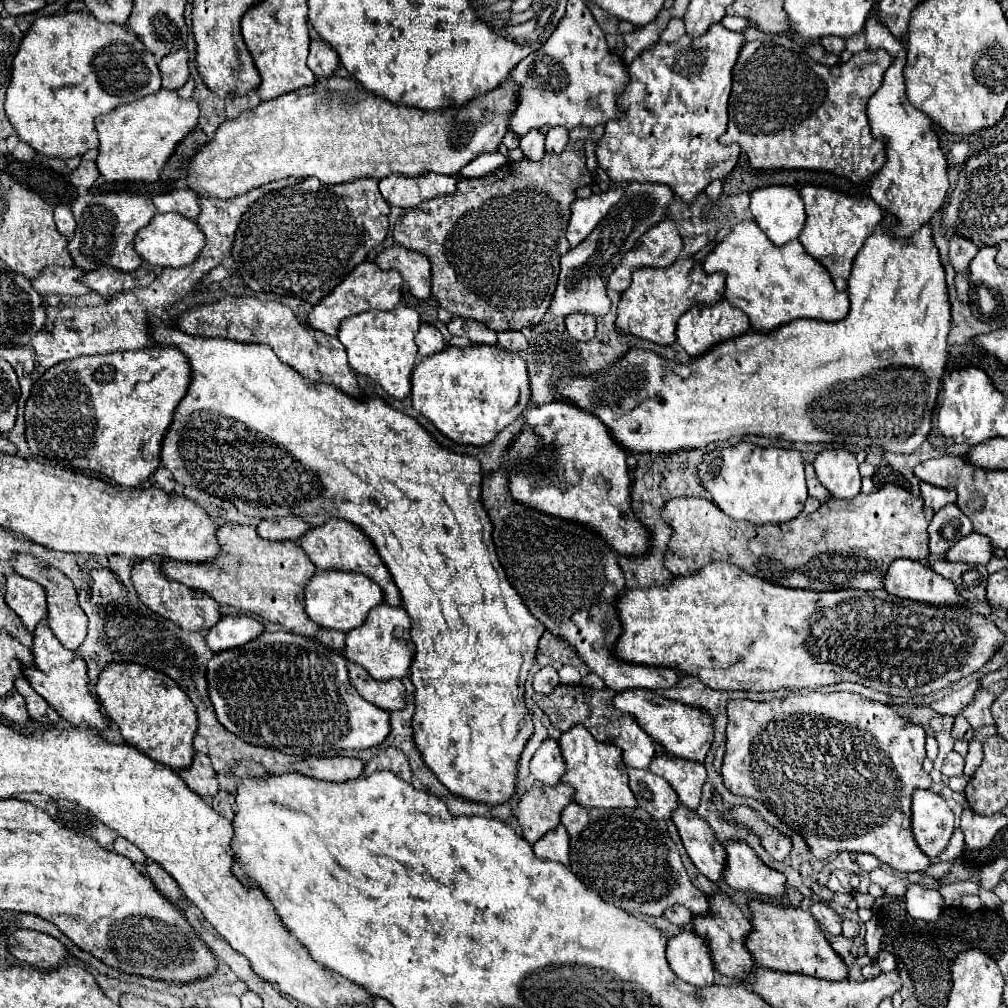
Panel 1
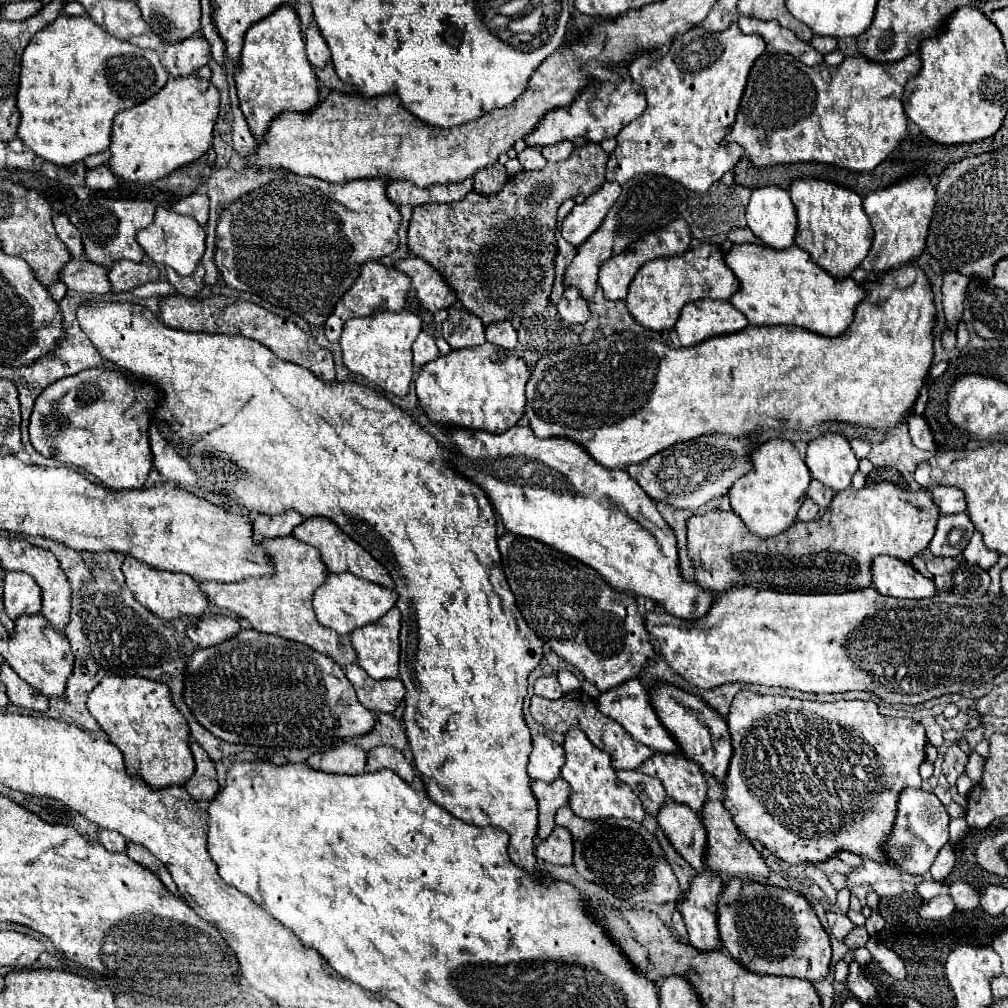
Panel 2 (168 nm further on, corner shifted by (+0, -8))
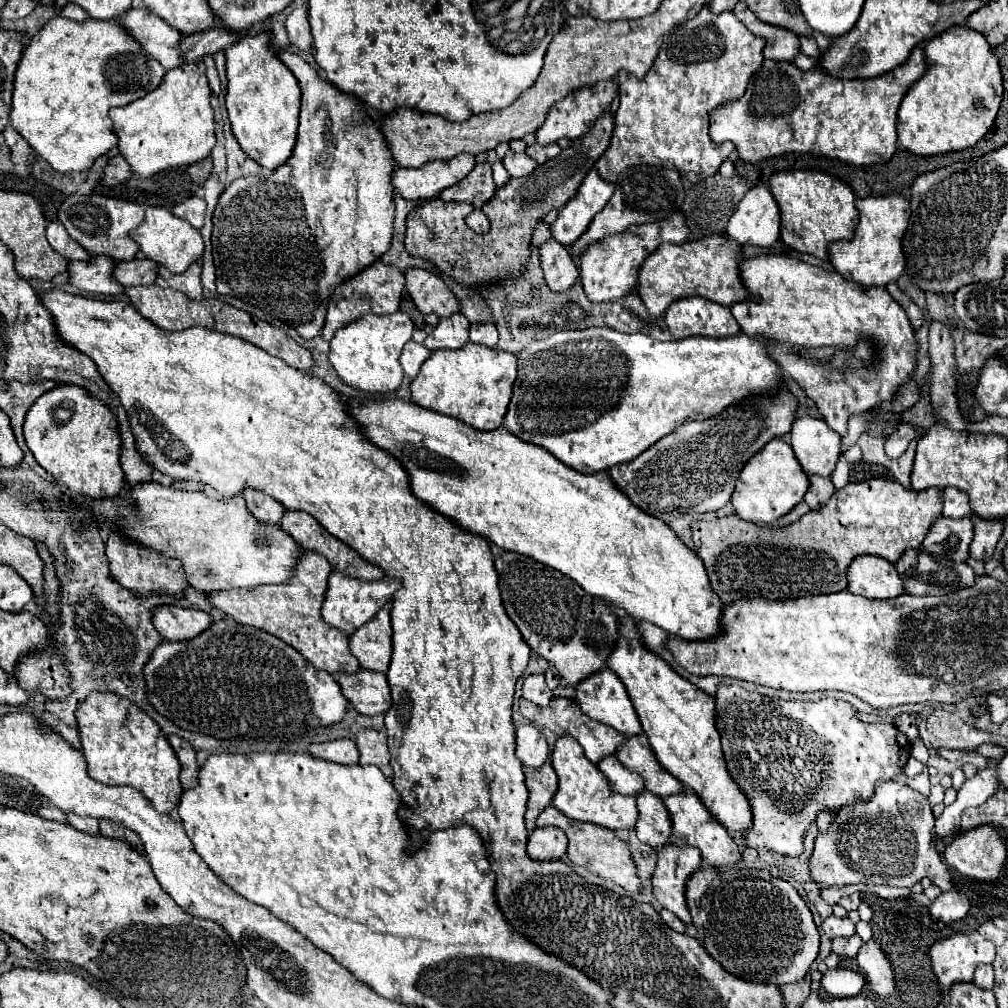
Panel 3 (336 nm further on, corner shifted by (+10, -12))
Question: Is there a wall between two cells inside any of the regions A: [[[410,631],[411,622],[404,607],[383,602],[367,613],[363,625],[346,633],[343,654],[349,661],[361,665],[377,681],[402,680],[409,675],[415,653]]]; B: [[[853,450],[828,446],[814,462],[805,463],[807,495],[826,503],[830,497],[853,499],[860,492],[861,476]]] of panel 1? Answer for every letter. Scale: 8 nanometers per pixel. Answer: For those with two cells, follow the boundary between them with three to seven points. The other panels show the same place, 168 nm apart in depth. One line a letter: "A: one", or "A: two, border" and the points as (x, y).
A: one
B: two, border (812, 464), (815, 476), (831, 496)

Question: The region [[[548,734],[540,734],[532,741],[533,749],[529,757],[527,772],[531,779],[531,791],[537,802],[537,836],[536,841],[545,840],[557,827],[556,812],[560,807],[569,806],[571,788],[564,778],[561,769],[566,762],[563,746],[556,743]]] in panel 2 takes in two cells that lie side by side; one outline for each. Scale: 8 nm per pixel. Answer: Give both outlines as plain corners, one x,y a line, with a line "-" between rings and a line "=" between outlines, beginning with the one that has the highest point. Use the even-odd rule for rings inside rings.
540,734
532,741
533,749
527,765
531,781
548,784
561,778
561,769
566,762
564,749
549,736
=
564,778
553,783
531,781
531,791
537,802
537,836
536,841
545,840
557,827
556,812
560,807
569,806
571,788

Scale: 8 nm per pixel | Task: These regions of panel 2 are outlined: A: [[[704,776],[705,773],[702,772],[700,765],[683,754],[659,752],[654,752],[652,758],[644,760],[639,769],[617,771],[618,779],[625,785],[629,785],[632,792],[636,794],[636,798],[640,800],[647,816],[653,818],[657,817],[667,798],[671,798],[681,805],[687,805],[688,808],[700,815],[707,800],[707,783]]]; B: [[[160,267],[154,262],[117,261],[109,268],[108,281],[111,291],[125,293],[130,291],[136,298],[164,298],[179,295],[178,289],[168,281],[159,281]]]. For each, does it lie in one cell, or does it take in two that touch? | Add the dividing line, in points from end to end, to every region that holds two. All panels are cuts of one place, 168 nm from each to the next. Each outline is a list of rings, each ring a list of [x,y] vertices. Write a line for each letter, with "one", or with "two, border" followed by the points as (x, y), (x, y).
A: two, border (639, 769), (645, 774), (657, 778), (664, 787), (667, 797)
B: two, border (157, 280), (136, 286), (130, 291)

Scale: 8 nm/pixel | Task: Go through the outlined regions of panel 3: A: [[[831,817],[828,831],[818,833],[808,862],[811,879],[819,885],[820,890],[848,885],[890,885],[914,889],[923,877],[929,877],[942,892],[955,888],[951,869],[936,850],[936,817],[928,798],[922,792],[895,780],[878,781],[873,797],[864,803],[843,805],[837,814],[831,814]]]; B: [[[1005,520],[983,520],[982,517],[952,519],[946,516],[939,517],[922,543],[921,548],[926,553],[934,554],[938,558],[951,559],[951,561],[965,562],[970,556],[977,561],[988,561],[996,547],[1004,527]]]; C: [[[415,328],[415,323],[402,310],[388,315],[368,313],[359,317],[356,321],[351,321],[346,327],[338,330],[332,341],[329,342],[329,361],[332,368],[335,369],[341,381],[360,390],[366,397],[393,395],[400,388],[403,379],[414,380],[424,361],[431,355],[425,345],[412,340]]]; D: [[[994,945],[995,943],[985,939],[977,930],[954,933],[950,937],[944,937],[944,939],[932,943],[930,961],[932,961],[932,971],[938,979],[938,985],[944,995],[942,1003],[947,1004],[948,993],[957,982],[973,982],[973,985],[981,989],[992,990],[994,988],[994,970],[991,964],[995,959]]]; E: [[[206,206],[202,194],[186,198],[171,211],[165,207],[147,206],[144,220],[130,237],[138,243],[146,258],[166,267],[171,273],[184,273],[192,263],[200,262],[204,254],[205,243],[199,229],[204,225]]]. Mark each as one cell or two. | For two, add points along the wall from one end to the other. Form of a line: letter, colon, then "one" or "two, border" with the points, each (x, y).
A: one
B: two, border (971, 518), (973, 532), (968, 546), (969, 555)
C: two, border (411, 340), (402, 348), (399, 356), (402, 372), (406, 378)
D: two, border (990, 964), (981, 963), (973, 971), (973, 981)
E: two, border (171, 211), (179, 218), (187, 220), (198, 230)

